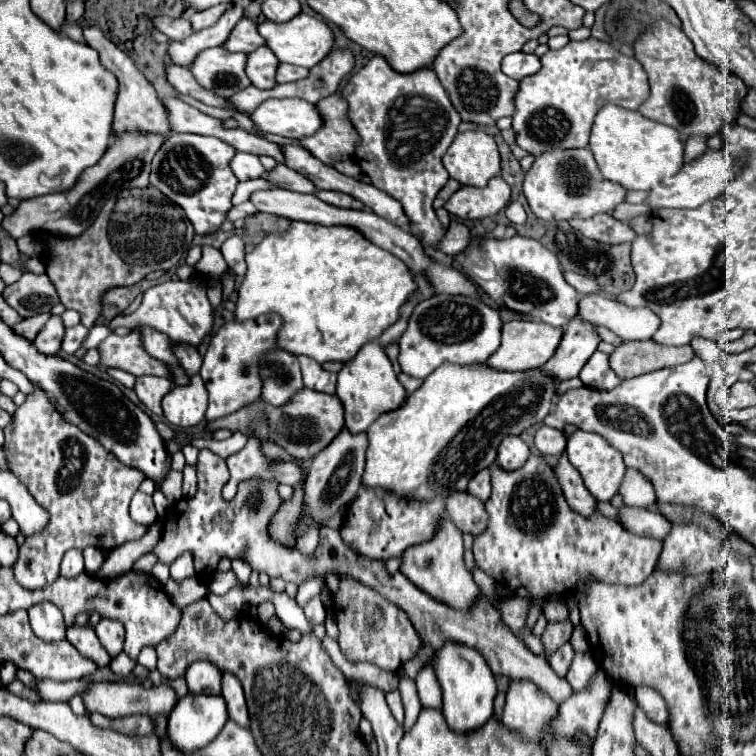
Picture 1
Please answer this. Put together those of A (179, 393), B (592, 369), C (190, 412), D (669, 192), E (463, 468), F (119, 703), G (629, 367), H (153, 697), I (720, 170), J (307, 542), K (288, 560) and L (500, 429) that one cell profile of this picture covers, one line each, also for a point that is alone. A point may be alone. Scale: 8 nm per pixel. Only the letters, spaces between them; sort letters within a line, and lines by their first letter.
A C
B
D I
E L
F H
G
J
K

